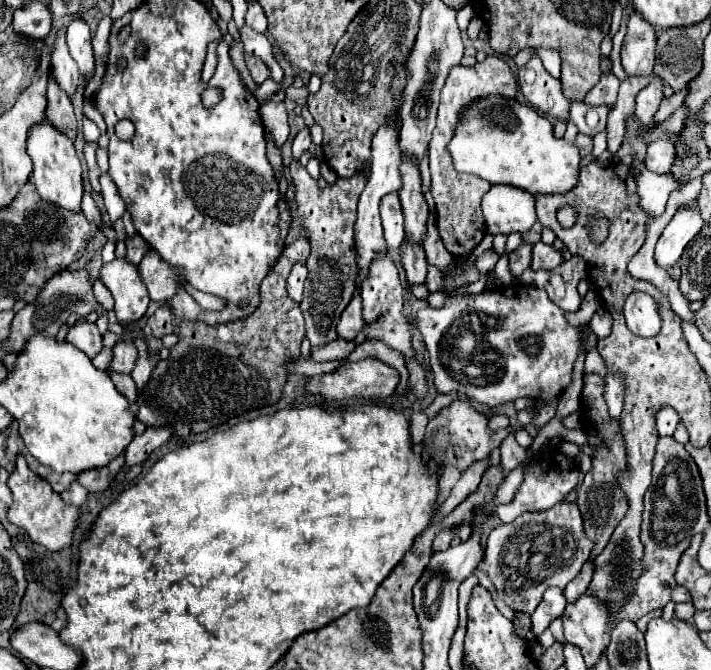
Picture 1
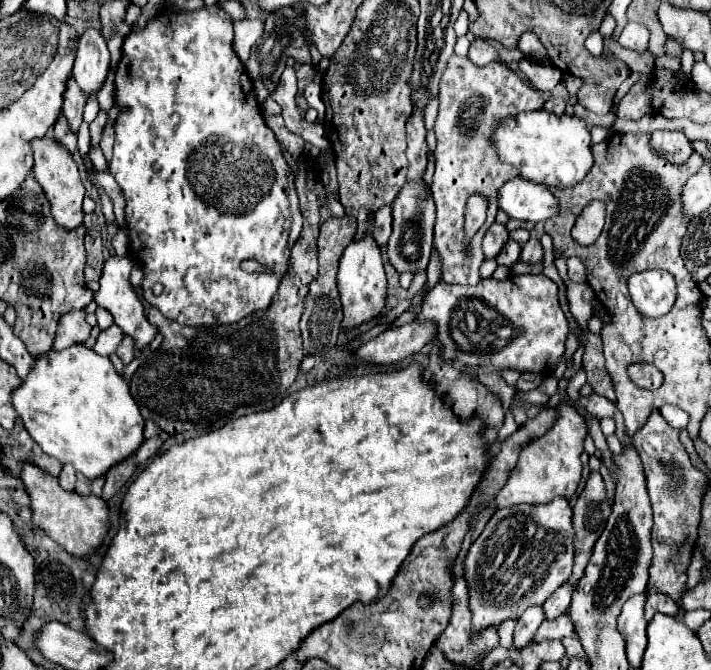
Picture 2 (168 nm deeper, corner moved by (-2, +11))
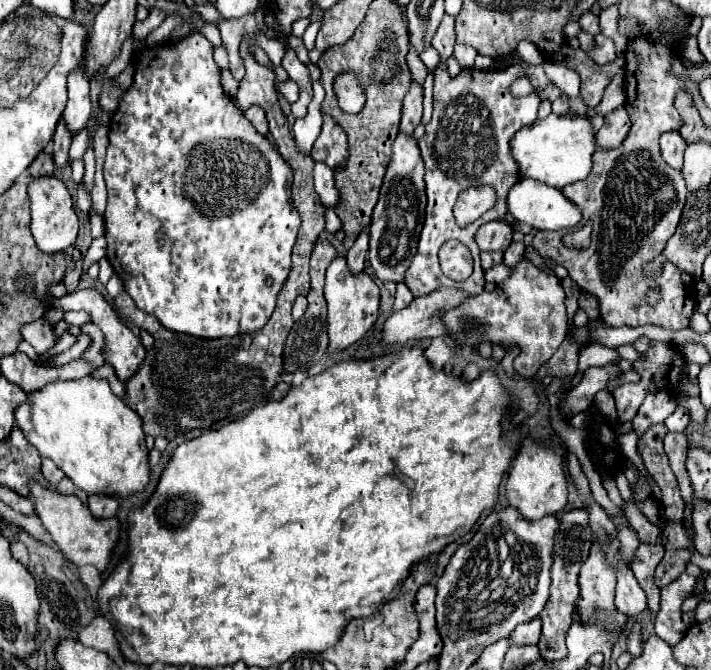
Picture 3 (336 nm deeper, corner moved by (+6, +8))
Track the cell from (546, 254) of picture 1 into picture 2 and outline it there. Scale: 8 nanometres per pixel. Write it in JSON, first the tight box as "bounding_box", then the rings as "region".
{"bounding_box":[521,237,543,263],"region":[[[531,237],[531,239],[523,245],[521,261],[525,261],[525,263],[539,263],[539,261],[543,261],[543,247],[541,247],[539,239]]]}

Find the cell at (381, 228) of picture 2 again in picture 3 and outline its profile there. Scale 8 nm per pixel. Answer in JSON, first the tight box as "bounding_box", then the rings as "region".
{"bounding_box":[347,230,369,274],"region":[[[367,230],[361,232],[361,236],[355,240],[353,248],[347,252],[347,266],[351,270],[351,274],[359,274],[365,266],[365,256],[367,256],[367,248],[369,248],[369,240],[367,240]]]}

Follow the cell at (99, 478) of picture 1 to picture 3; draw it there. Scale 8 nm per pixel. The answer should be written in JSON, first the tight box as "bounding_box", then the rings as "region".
{"bounding_box":[57,478,87,500],"region":[[[63,478],[59,484],[57,484],[57,492],[59,494],[65,494],[65,496],[69,496],[69,494],[75,494],[75,496],[79,496],[79,500],[87,500],[87,494],[83,492],[83,490],[79,490],[79,488],[75,488],[73,484],[71,484],[71,480],[67,480],[67,478]]]}

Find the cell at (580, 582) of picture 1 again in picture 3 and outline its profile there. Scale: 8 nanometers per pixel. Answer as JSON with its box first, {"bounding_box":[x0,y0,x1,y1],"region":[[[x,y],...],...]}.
{"bounding_box":[509,618,541,646],"region":[[[539,618],[531,620],[531,624],[519,624],[519,626],[509,634],[509,644],[511,644],[511,646],[537,644],[537,642],[539,642],[539,628],[541,628],[541,620],[539,620]]]}

